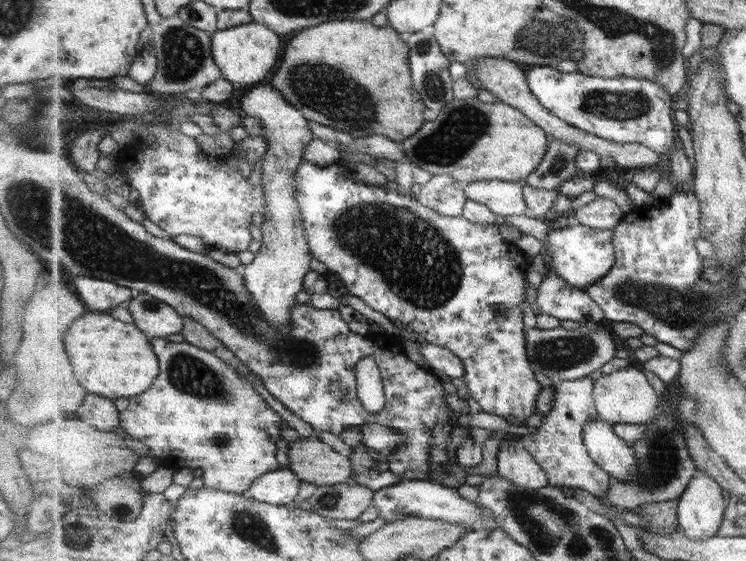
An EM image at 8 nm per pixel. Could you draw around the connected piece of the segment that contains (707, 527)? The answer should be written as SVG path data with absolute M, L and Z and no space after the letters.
M698 471L679 497L678 523L693 540L718 536L724 524L727 501L723 489L710 474Z

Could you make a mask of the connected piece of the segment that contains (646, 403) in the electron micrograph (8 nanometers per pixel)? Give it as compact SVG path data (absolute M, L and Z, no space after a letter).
M629 366L611 374L603 374L594 381L594 403L597 413L600 419L610 422L613 425L615 423L647 424L657 418L657 414L659 414L661 409L659 402L661 402L661 398L657 396L657 390L649 384L649 380L647 380L643 369L639 370L639 368Z

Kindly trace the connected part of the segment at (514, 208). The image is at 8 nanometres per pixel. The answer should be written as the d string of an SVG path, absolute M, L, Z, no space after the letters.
M487 180L463 185L468 200L486 205L497 216L525 216L527 212L527 204L523 198L523 182Z

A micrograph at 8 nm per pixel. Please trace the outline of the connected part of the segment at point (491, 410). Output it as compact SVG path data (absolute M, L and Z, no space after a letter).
M303 160L303 165L297 171L295 185L298 188L297 202L301 208L301 219L304 220L306 237L309 241L313 256L326 265L327 275L333 273L339 276L341 283L349 288L353 296L365 302L369 307L381 312L390 320L399 320L407 324L411 331L417 332L420 338L438 344L439 346L452 350L465 365L464 379L471 391L471 396L478 402L482 410L486 413L497 415L499 417L516 417L518 422L522 422L525 417L535 413L535 402L539 392L543 390L539 380L535 378L535 370L532 367L532 361L528 357L528 342L525 333L525 324L523 324L523 304L527 300L527 274L529 258L523 255L517 245L505 241L501 238L499 224L477 224L465 219L463 216L458 218L449 218L441 213L427 208L416 198L403 196L392 192L386 187L377 185L362 184L347 172L343 163L336 163L331 167L319 167L311 162Z

